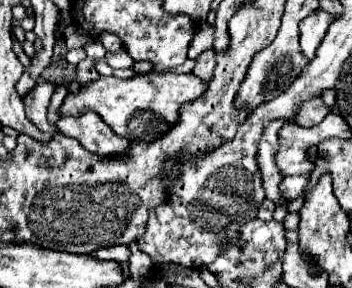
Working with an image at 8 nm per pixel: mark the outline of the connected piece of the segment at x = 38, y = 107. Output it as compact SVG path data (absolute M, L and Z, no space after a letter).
M37 83L25 97L25 113L31 119L31 123L45 131L45 133L59 133L55 125L47 121L47 112L50 99L53 95L53 83Z

